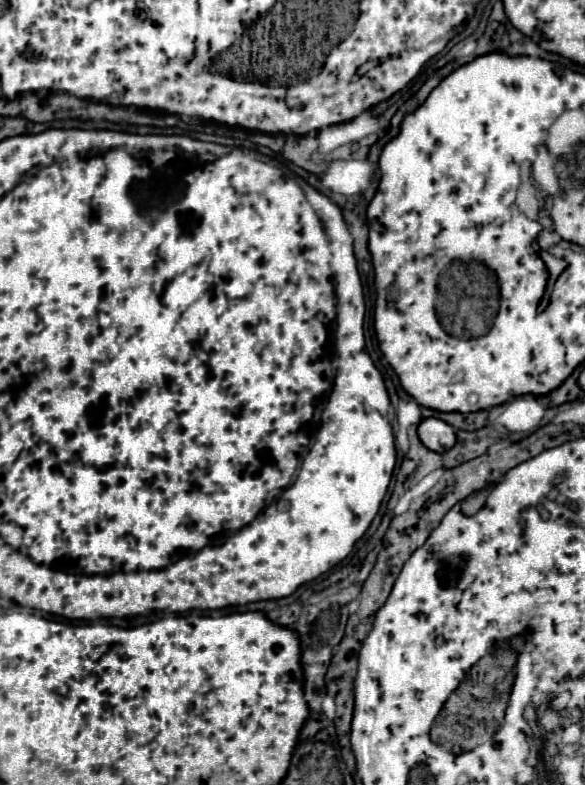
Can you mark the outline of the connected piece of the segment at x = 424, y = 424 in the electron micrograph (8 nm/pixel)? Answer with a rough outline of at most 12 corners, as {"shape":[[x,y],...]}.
{"shape":[[435,417],[423,419],[417,435],[427,449],[455,445],[455,429]]}

